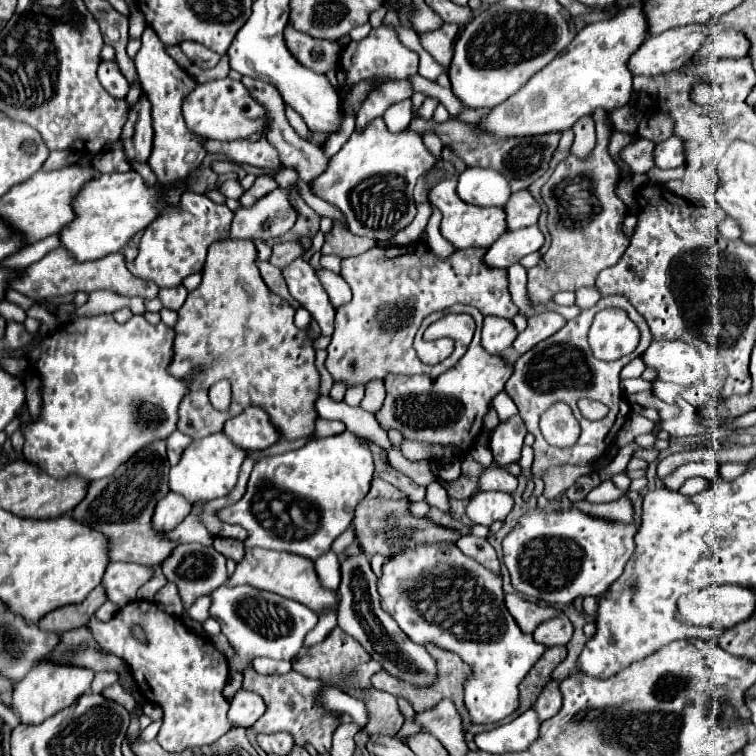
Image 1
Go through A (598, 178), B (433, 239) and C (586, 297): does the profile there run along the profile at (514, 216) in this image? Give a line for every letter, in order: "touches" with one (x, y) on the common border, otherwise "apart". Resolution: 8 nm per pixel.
A: touches (539, 203)
B: apart
C: apart

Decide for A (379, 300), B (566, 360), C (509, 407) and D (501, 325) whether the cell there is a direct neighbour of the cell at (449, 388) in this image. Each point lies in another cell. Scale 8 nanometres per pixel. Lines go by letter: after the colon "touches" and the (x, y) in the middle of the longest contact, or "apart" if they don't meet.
A: touches (439, 312)
B: touches (509, 377)
C: touches (493, 395)
D: touches (482, 344)

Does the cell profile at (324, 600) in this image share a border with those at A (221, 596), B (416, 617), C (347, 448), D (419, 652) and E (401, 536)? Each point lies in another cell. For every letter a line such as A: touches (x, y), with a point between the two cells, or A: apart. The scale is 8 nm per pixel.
A: touches (274, 593)
B: apart
C: touches (281, 551)
D: touches (338, 600)
E: apart

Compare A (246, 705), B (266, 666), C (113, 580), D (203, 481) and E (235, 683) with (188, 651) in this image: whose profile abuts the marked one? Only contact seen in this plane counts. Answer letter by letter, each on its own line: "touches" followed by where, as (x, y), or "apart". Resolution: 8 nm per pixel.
A: touches (228, 716)
B: apart
C: touches (126, 604)
D: apart
E: touches (224, 688)

